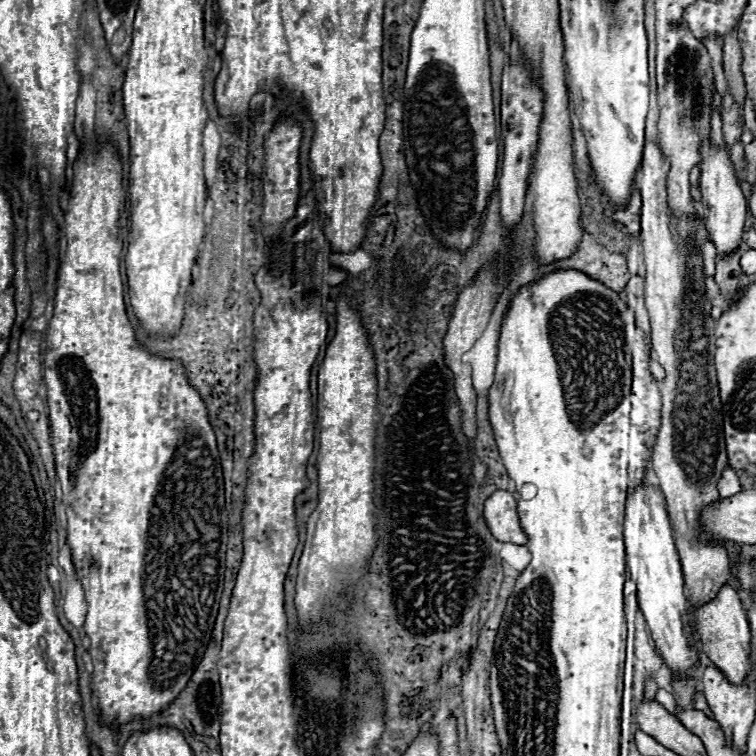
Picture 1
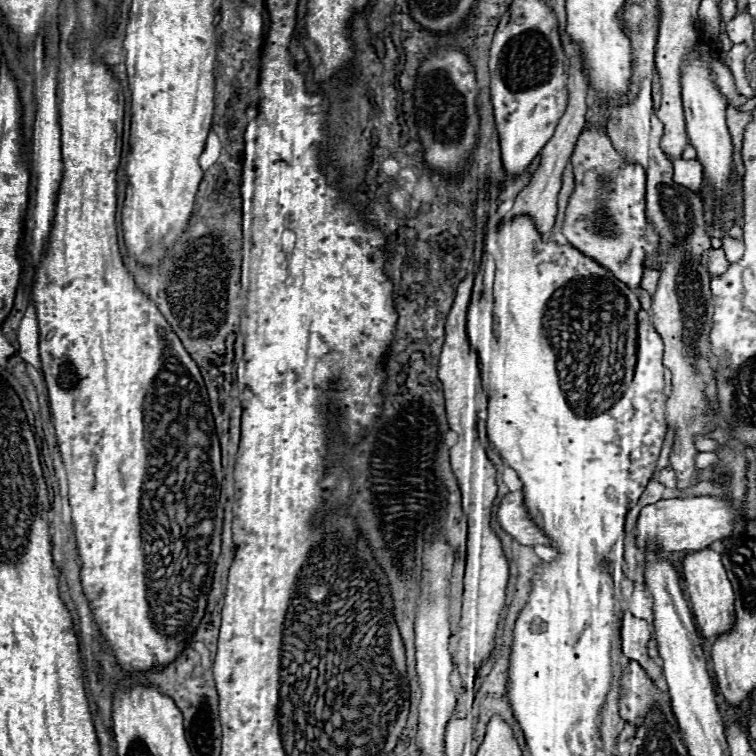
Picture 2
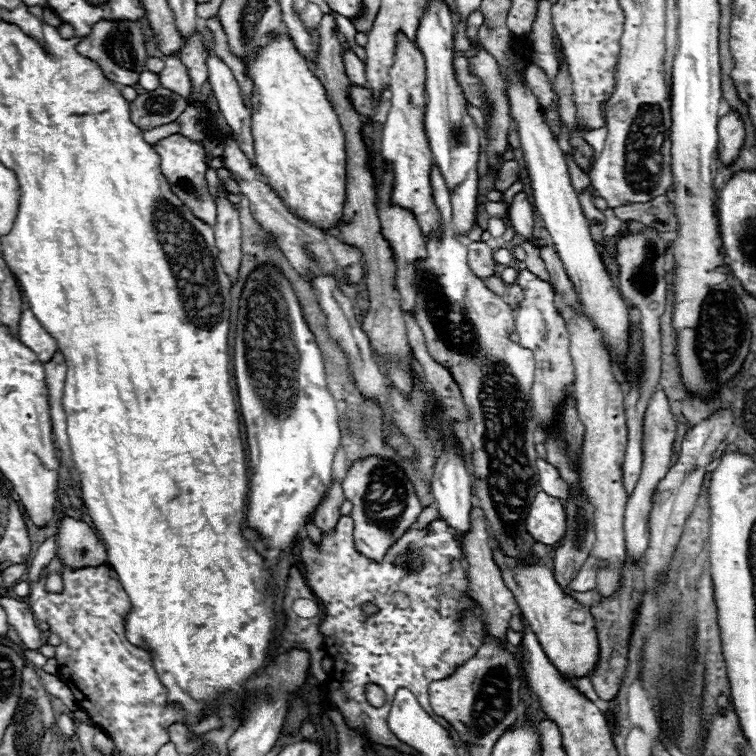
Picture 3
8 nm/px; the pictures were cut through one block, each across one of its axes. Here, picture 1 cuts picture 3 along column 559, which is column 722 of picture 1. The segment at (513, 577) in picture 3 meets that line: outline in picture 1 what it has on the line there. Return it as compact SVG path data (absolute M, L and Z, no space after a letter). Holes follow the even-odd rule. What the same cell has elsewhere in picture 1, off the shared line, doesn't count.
M724 584L714 600L708 604L694 608L694 628L702 642L702 652L732 680L742 682L742 678L750 670L750 662L746 662L746 650L750 650L750 626L744 614L744 608L740 604L738 592Z

